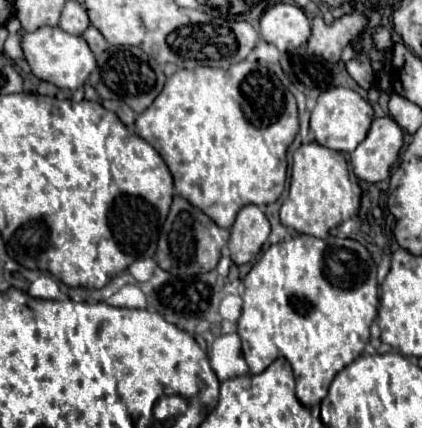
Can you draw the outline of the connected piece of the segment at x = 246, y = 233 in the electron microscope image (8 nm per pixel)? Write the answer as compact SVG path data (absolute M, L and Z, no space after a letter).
M247 204L239 210L235 224L231 226L231 260L235 264L245 264L257 258L261 246L269 236L269 220L265 212L255 206Z

